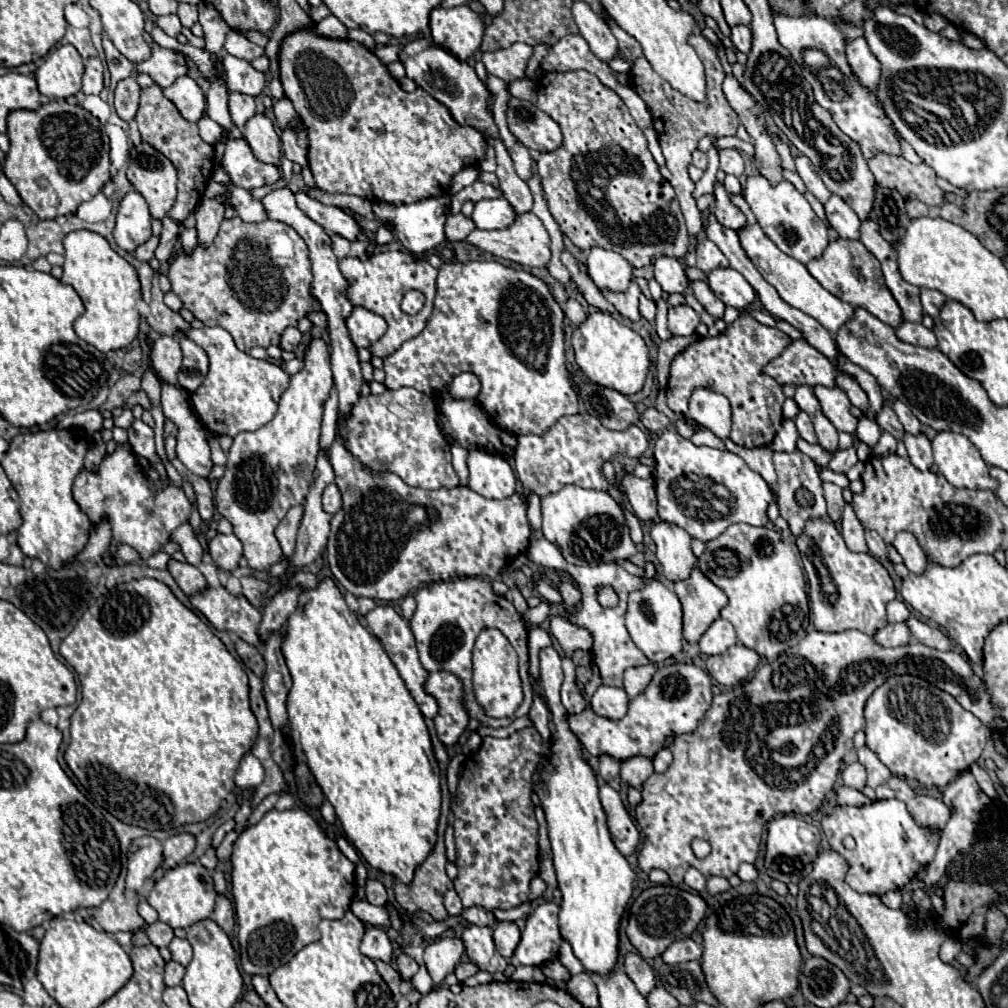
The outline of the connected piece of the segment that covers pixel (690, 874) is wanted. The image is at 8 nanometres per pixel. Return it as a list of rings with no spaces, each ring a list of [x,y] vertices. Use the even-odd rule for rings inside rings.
[[[688,868],[684,874],[684,884],[688,884],[692,890],[702,892],[706,890],[706,878],[696,870],[696,868]]]

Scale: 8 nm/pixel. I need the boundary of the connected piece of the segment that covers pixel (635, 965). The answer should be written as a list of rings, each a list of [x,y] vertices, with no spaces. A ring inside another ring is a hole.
[[[628,954],[624,958],[624,972],[636,984],[636,988],[642,996],[648,996],[652,992],[652,988],[656,984],[656,978],[654,978],[654,972],[648,966],[648,962],[642,960],[642,956]]]

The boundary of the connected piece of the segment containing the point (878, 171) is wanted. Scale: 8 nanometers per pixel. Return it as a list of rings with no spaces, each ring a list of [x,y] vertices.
[[[876,152],[868,168],[882,186],[896,188],[906,200],[916,198],[928,206],[946,202],[946,192],[936,184],[936,172],[926,164],[910,164],[904,156]]]

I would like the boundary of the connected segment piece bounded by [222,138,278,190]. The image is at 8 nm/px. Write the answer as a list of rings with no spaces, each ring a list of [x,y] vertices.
[[[230,140],[226,144],[226,152],[222,158],[222,168],[230,174],[234,186],[254,190],[262,184],[278,180],[278,166],[262,164],[252,152],[248,142]]]

